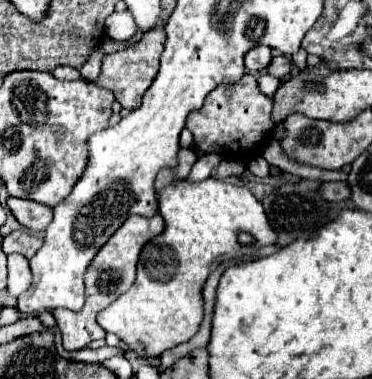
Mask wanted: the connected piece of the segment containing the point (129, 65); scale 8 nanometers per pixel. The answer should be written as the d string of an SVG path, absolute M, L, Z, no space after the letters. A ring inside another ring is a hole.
M152 29L152 31L144 33L144 37L136 45L130 45L122 51L106 55L106 61L102 63L100 77L94 83L110 89L122 107L136 109L140 105L148 85L154 81L154 77L160 69L160 55L164 49L164 41L166 41L164 29Z

